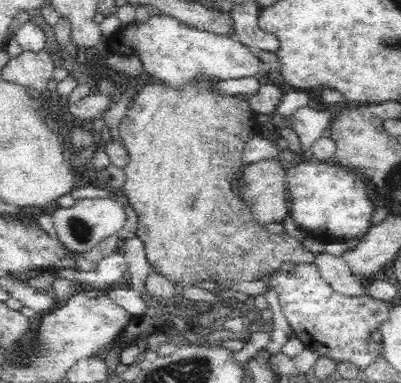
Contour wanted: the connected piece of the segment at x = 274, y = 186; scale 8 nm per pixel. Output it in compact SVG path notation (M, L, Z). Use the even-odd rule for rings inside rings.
M279 157L253 162L241 171L244 189L240 198L262 225L270 222L282 223L288 216L283 187L286 171L286 166Z

